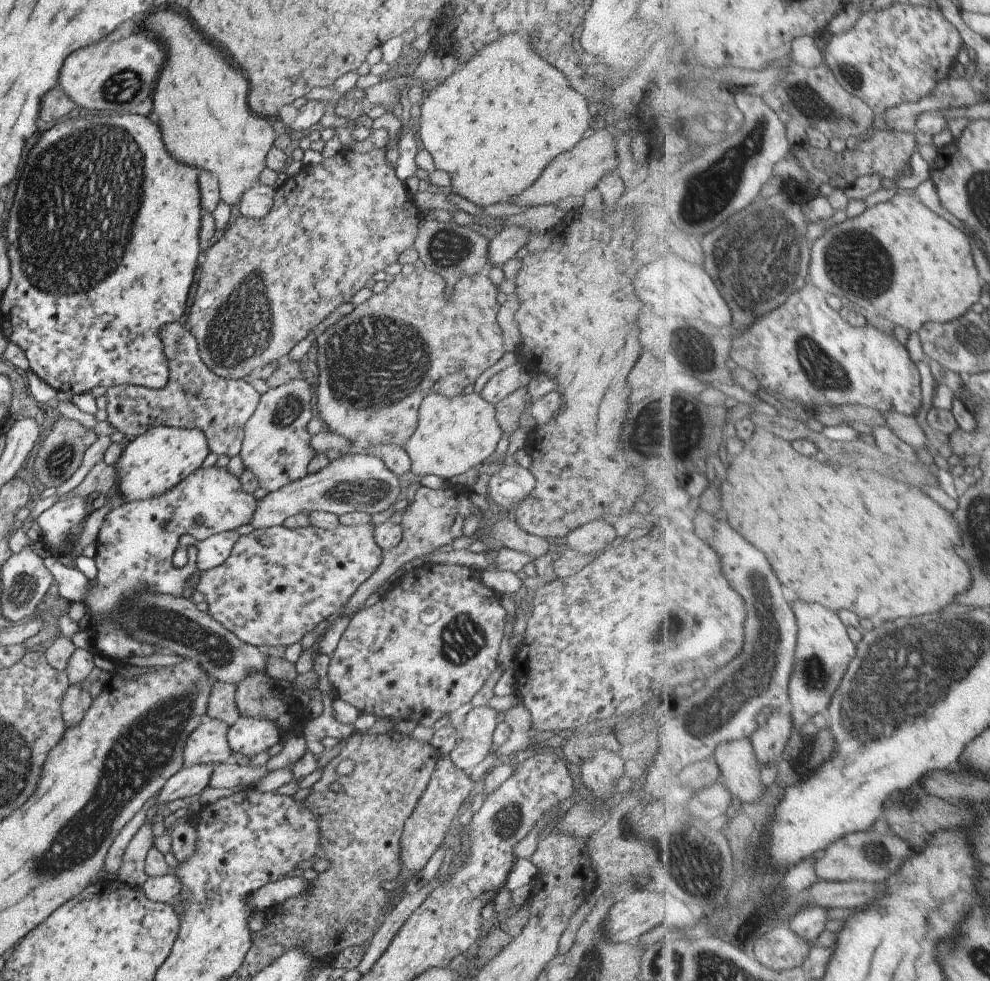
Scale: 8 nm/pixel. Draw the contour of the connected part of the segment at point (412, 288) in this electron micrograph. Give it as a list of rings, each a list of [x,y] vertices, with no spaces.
[[[421,266],[421,268],[414,268],[407,273],[397,273],[391,282],[386,283],[383,292],[372,292],[367,300],[352,307],[352,311],[349,314],[340,318],[329,328],[326,328],[315,338],[315,341],[317,342],[316,360],[319,372],[316,410],[327,430],[346,438],[355,450],[367,449],[372,445],[393,445],[403,448],[415,430],[417,409],[423,397],[437,393],[447,399],[451,399],[455,395],[460,395],[461,390],[465,386],[474,384],[475,379],[484,370],[496,364],[505,354],[502,334],[496,321],[496,314],[500,307],[495,300],[498,291],[497,286],[489,281],[486,271],[483,270],[483,272],[474,275],[462,276],[458,281],[455,281],[451,298],[445,300],[443,298],[443,292],[445,292],[445,281],[443,278],[439,273],[433,273],[432,270],[427,270],[424,266]]]

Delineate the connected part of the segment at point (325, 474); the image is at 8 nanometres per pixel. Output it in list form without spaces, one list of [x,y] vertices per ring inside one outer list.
[[[353,451],[344,453],[338,458],[329,461],[317,472],[306,473],[300,479],[267,493],[259,500],[249,524],[255,529],[267,529],[282,525],[286,518],[293,517],[299,513],[307,512],[308,514],[311,511],[325,511],[326,513],[333,513],[337,517],[342,514],[355,512],[365,512],[372,515],[376,512],[387,510],[400,496],[399,480],[379,457],[373,456],[373,454]]]

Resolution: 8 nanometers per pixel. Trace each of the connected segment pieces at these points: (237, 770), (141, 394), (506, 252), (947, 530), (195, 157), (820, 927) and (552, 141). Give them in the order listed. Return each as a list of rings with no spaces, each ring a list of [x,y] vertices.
[[[232,760],[217,763],[213,766],[208,778],[208,786],[211,788],[235,788],[241,784],[253,787],[258,778],[265,776],[264,766],[251,768],[240,766]]]
[[[177,321],[164,324],[158,330],[162,351],[168,366],[165,386],[150,389],[141,385],[109,387],[105,420],[123,436],[137,436],[159,425],[200,430],[206,438],[208,451],[235,456],[241,448],[244,424],[259,402],[257,391],[243,379],[222,379],[213,374],[198,355],[197,341],[185,326]]]
[[[506,226],[490,240],[488,255],[491,266],[501,267],[507,260],[514,258],[519,248],[526,246],[527,242],[535,237],[527,228],[521,226]]]
[[[763,429],[755,438],[753,444],[744,441],[742,451],[736,457],[730,459],[729,469],[727,470],[727,478],[721,484],[721,511],[728,514],[728,521],[735,527],[748,541],[753,542],[755,546],[759,546],[761,550],[765,550],[765,554],[769,554],[769,558],[773,558],[773,568],[777,570],[777,574],[781,574],[781,582],[785,582],[785,586],[791,586],[797,596],[801,600],[807,602],[821,602],[825,606],[831,608],[843,608],[849,604],[849,600],[855,598],[865,598],[865,602],[861,602],[857,608],[875,608],[877,614],[857,614],[859,618],[873,618],[873,620],[897,620],[897,618],[905,618],[905,616],[923,616],[923,614],[935,614],[943,608],[947,608],[949,604],[955,602],[955,598],[959,594],[965,594],[971,590],[973,586],[973,574],[969,564],[955,552],[955,548],[959,544],[963,544],[963,536],[960,522],[956,516],[945,510],[941,504],[938,504],[929,494],[925,494],[920,486],[907,483],[899,477],[885,476],[875,471],[867,471],[857,468],[857,470],[843,470],[841,466],[833,466],[833,464],[823,464],[815,458],[809,458],[807,455],[801,456],[801,452],[796,444],[786,441],[782,438],[775,438],[772,432]]]
[[[171,8],[159,10],[147,18],[145,26],[167,46],[165,64],[161,66],[153,88],[153,114],[157,116],[157,122],[161,126],[165,150],[169,150],[169,154],[181,162],[211,170],[219,180],[221,200],[230,207],[240,200],[241,193],[258,184],[257,176],[266,167],[264,162],[267,151],[276,138],[272,125],[265,118],[251,114],[251,110],[247,108],[247,80],[241,76],[239,70],[227,64],[221,52],[211,46],[183,14],[173,12]]]
[[[804,907],[790,920],[789,927],[797,936],[806,939],[811,948],[817,946],[817,938],[825,930],[827,910],[823,907]]]
[[[519,32],[504,34],[499,40],[489,43],[464,65],[459,66],[451,76],[441,80],[441,82],[441,85],[436,85],[427,97],[419,103],[420,114],[416,115],[418,140],[422,144],[421,148],[431,155],[434,168],[443,170],[447,174],[452,190],[465,200],[480,207],[491,206],[491,204],[497,204],[497,202],[507,203],[512,197],[522,193],[524,189],[536,182],[546,165],[559,153],[571,150],[583,136],[586,136],[594,128],[598,118],[595,107],[589,104],[588,99],[577,90],[569,88],[569,84],[565,82],[561,72],[557,72],[551,63],[547,64],[545,59],[539,58],[539,55],[530,45],[530,37]]]

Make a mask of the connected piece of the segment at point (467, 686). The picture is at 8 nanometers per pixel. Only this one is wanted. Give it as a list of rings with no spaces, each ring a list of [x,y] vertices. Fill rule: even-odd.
[[[422,564],[420,567],[405,571],[380,599],[375,599],[375,603],[370,607],[362,606],[351,616],[332,656],[326,658],[328,661],[327,686],[330,687],[335,698],[349,703],[361,714],[373,714],[377,718],[386,718],[391,722],[406,718],[418,720],[429,712],[443,712],[447,716],[461,704],[469,702],[473,698],[473,694],[483,686],[487,676],[497,666],[495,658],[499,652],[501,637],[504,635],[504,621],[505,611],[499,605],[498,595],[480,581],[479,572],[476,572],[475,569],[465,565]]]

